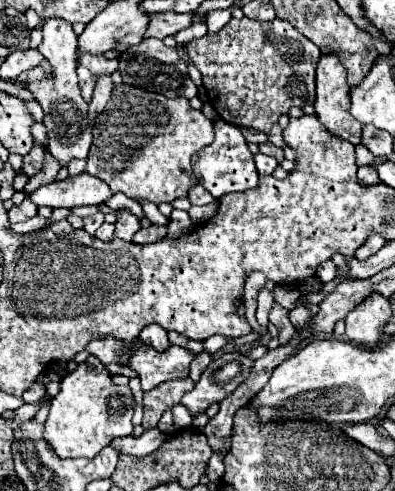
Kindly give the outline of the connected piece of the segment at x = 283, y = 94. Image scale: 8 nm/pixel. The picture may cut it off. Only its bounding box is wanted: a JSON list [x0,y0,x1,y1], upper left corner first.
[186,16,320,134]

